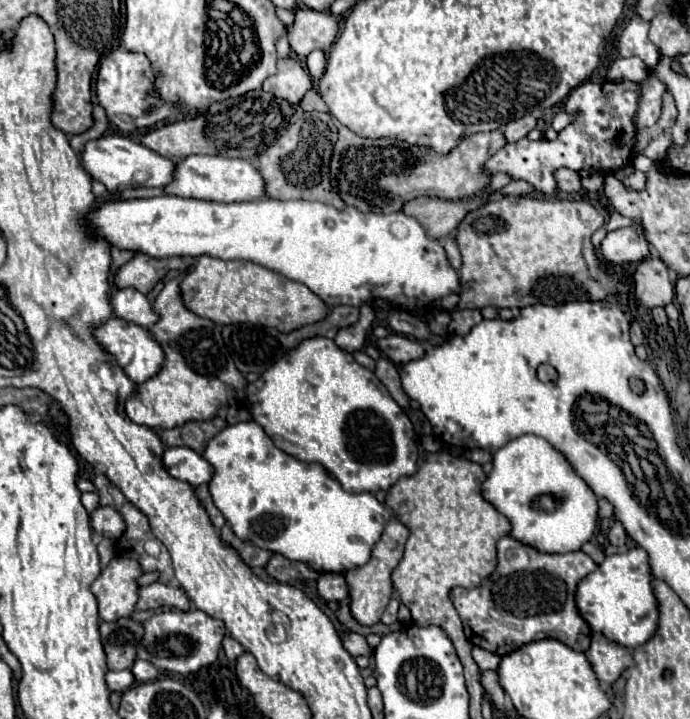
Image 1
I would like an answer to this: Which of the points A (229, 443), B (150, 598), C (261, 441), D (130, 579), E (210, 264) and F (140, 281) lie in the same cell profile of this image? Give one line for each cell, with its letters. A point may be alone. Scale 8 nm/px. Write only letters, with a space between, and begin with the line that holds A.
A C
B
D
E
F

